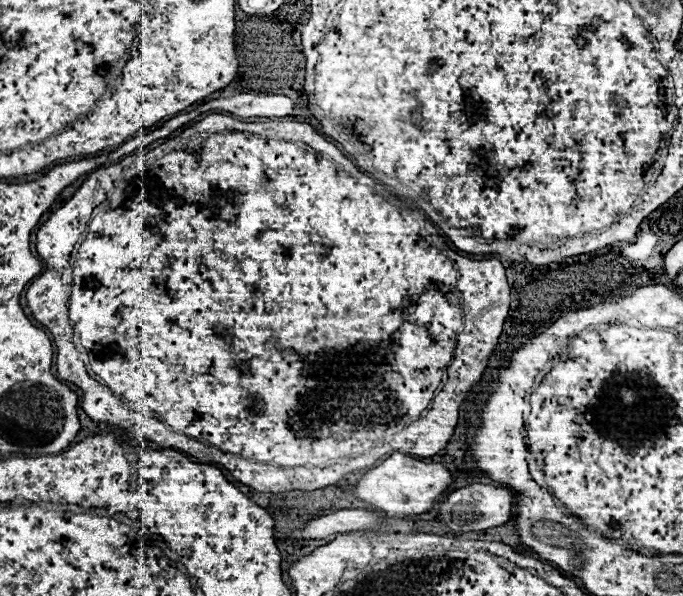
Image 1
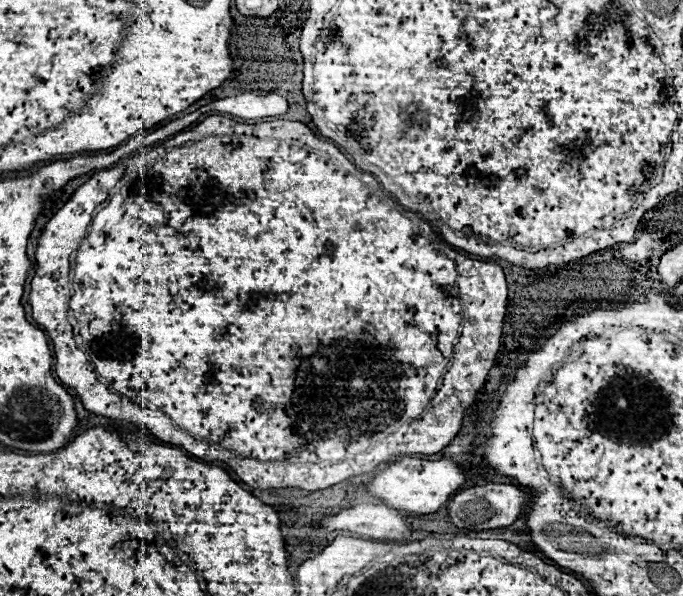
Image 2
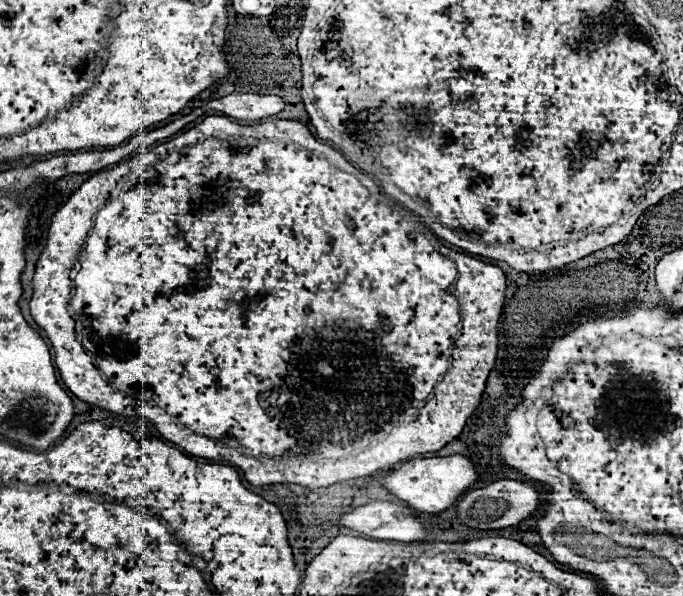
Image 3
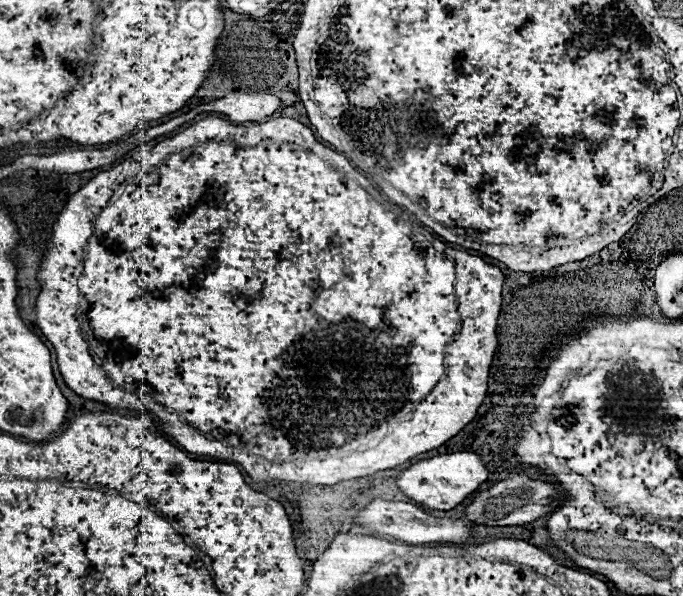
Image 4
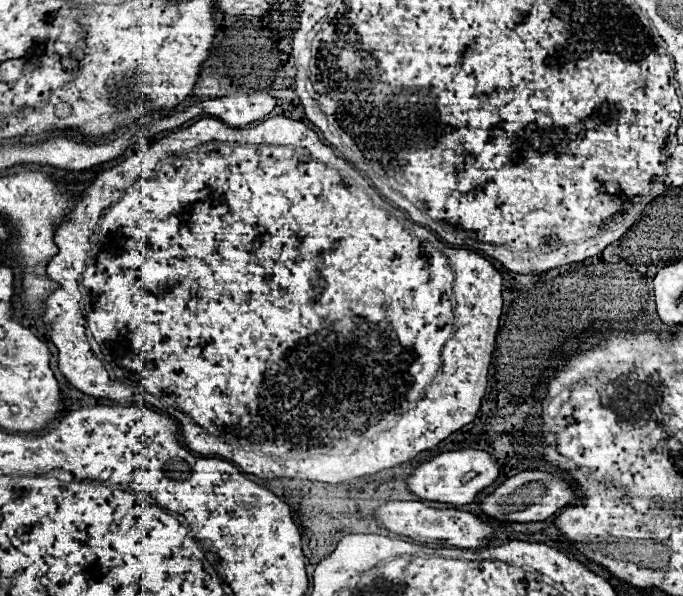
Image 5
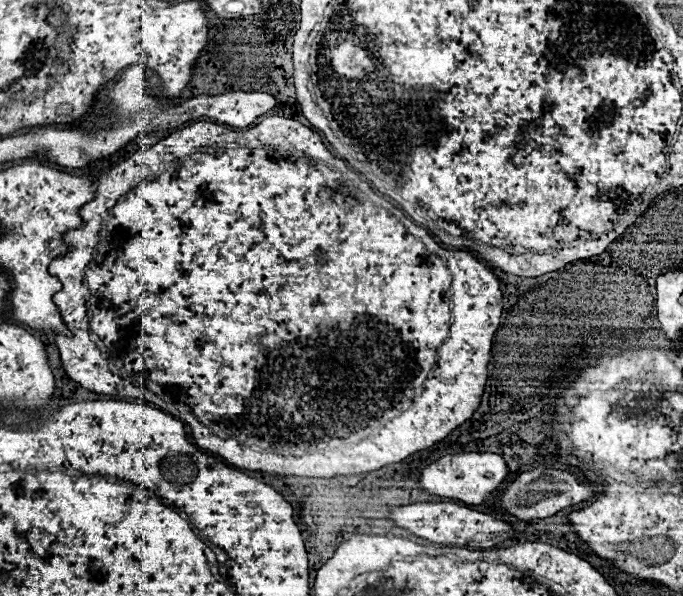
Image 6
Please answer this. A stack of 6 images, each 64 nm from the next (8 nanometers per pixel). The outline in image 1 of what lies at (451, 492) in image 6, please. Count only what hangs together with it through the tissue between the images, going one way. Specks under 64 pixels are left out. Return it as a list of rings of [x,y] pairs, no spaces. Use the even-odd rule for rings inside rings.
[[[394,452],[380,466],[368,470],[356,484],[356,496],[368,502],[372,508],[386,512],[388,516],[424,514],[434,508],[446,496],[448,486],[454,484],[452,472],[440,462],[422,462]]]

